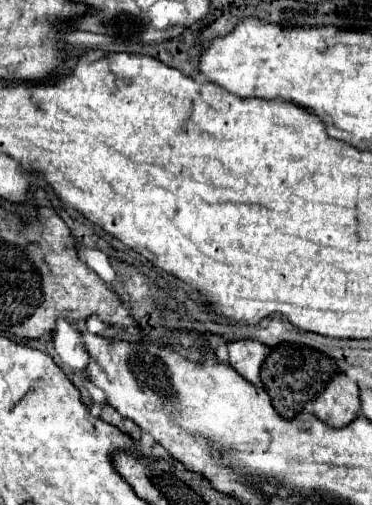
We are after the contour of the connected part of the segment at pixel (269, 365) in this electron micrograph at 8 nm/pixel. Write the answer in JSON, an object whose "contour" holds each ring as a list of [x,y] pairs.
{"contour":[[[278,345],[266,357],[260,377],[264,383],[264,391],[270,395],[272,407],[278,411],[278,415],[284,419],[294,419],[298,413],[304,411],[304,405],[312,401],[338,373],[340,369],[336,361],[316,349],[300,345]]]}

